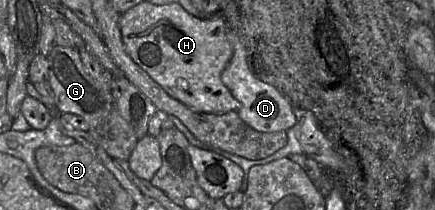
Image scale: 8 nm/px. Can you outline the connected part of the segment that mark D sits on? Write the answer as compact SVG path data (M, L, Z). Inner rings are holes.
M230 29L226 35L233 46L233 57L222 72L221 80L241 103L240 109L237 111L241 119L260 132L287 131L292 128L296 124L293 105L274 86L265 83L252 72L246 49L238 36Z

